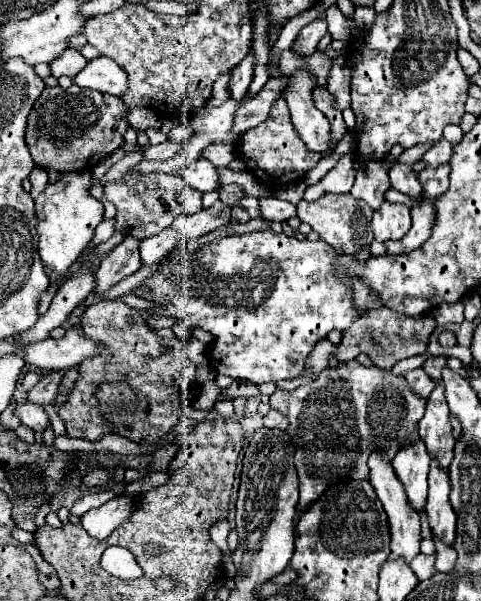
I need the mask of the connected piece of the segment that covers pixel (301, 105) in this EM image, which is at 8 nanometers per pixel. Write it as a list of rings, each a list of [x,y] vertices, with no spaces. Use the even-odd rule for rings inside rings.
[[[296,72],[292,76],[294,86],[290,86],[290,94],[286,94],[286,102],[294,128],[310,150],[328,158],[332,154],[332,128],[328,118],[312,104],[310,90],[314,88],[314,78],[310,72]]]

